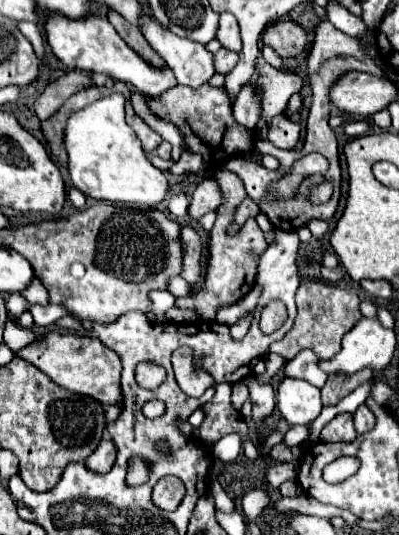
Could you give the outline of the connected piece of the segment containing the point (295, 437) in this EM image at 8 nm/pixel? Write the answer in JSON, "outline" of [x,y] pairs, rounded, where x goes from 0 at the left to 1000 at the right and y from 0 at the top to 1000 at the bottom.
{"outline":[[[759,794],[732,796],[719,809],[714,809],[714,832],[734,836],[734,832],[754,832],[774,821],[774,802]]]}

